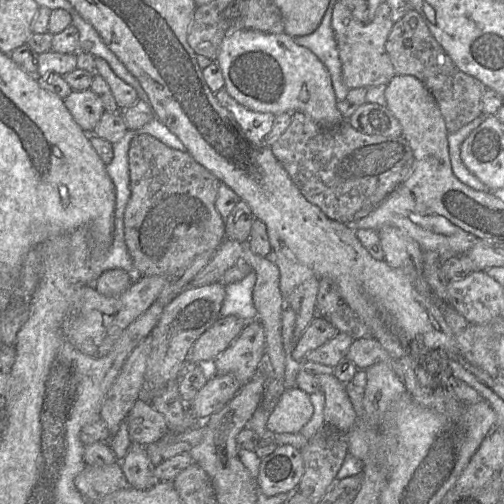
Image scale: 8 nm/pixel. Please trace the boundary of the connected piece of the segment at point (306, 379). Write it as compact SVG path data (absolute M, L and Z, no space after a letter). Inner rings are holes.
M303 369L297 374L296 381L296 387L309 395L318 392L324 394L324 426L331 426L338 432L348 435L357 424L357 413L346 385L333 374L313 376Z

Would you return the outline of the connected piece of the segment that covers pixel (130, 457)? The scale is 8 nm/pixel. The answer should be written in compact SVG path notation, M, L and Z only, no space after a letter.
M132 443L120 461L128 487L138 490L149 489L158 483L153 473L155 466L148 459L145 446Z

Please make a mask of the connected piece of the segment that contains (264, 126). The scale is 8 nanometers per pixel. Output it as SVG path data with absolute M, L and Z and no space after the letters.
M224 87L215 94L218 102L233 115L246 138L254 145L265 145L265 137L270 133L276 115L244 107Z

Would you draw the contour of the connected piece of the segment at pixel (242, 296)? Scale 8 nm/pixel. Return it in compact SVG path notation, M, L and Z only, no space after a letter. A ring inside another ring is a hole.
M251 272L238 282L225 286L225 298L219 313L219 318L235 316L243 322L257 320L257 310L253 303L253 288L256 275Z

